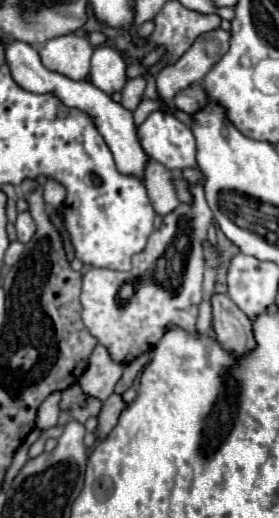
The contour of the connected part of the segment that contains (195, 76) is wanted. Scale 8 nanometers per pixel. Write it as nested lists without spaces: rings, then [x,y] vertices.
[[[218,28],[202,34],[176,64],[166,66],[158,72],[156,84],[160,98],[170,102],[186,86],[200,82],[212,70],[212,66],[228,52],[228,48],[230,32]]]

